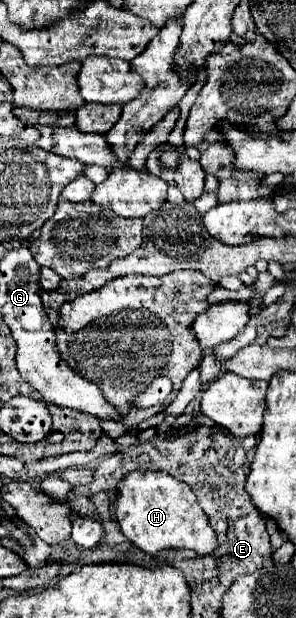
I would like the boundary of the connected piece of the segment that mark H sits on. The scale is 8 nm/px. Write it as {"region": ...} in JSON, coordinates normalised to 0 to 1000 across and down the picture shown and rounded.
{"region":[[[446,764],[405,780],[392,809],[392,841],[412,864],[480,893],[527,900],[547,890],[635,887],[676,900],[736,887],[730,861],[703,848],[703,835],[676,822],[635,783],[561,764]]]}

